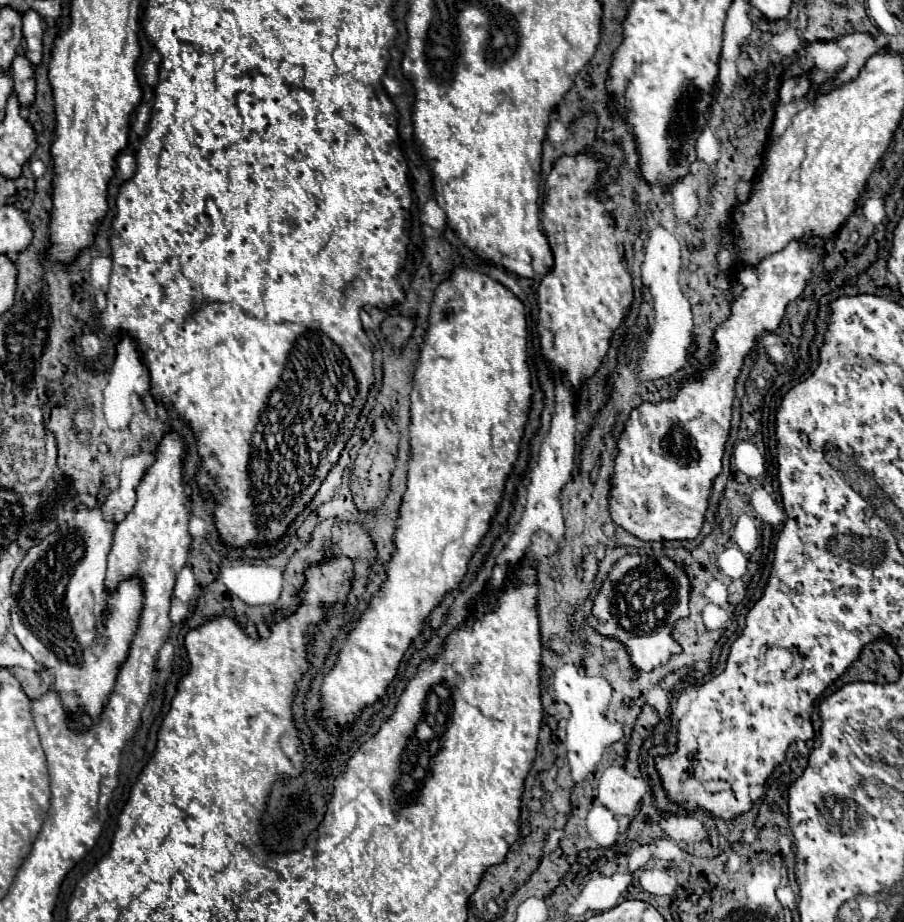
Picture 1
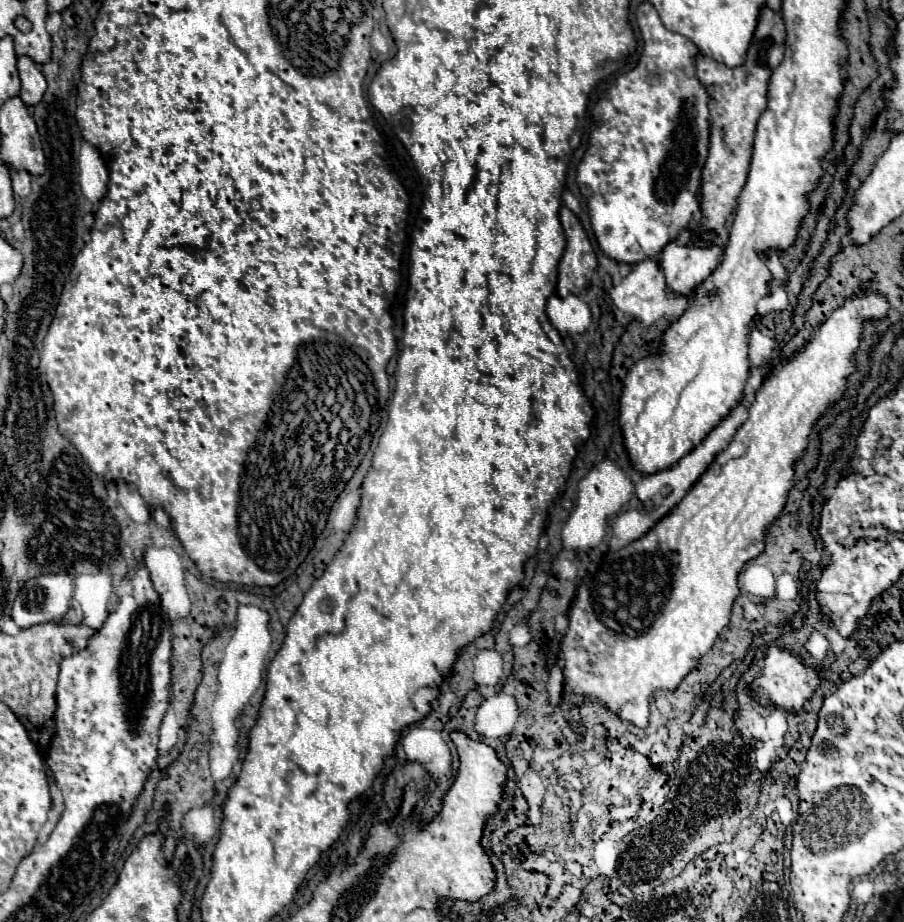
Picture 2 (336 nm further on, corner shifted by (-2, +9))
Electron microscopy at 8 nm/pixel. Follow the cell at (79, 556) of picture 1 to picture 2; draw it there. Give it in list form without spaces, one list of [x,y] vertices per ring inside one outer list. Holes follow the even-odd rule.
[[[42,574],[28,580],[12,606],[12,620],[20,628],[58,622],[68,610],[74,596],[72,574]]]

